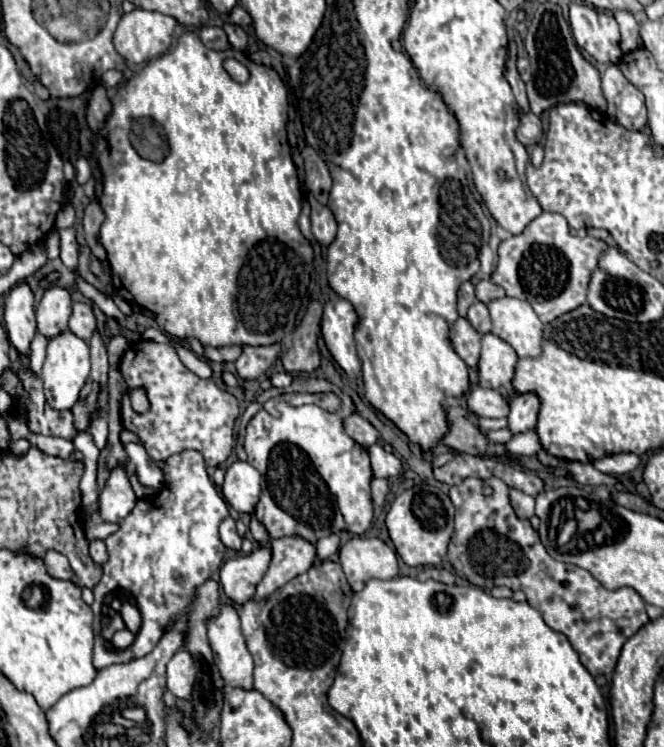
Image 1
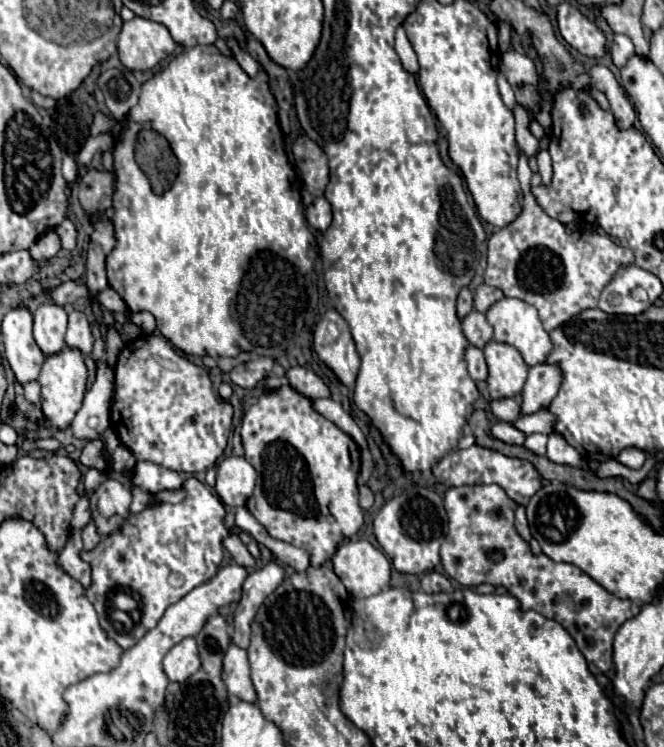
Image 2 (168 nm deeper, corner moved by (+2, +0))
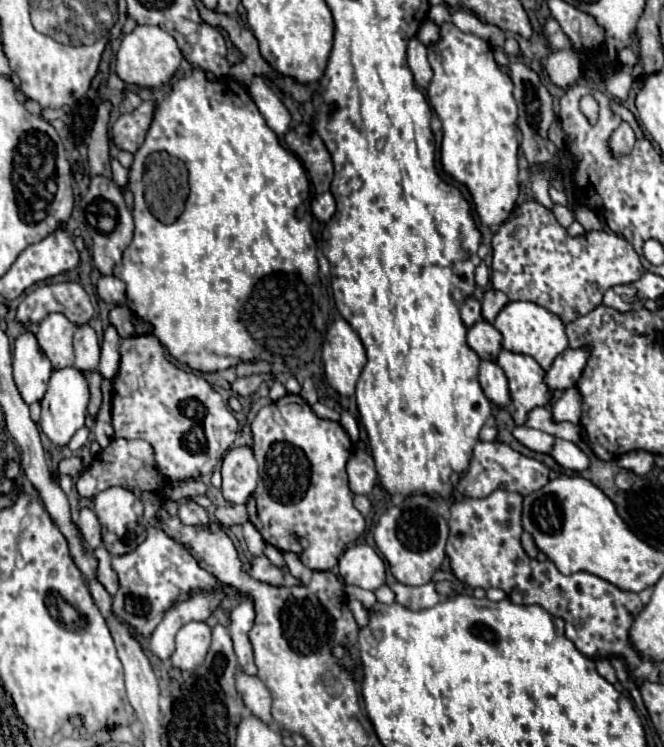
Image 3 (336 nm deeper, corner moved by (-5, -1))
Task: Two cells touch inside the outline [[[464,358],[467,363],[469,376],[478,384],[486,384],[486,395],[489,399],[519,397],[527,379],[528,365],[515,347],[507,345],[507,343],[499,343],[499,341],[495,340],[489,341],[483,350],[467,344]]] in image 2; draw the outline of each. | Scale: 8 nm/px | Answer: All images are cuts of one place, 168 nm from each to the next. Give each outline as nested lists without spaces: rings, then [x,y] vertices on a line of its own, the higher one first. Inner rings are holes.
[[[491,340],[483,348],[488,374],[485,380],[487,397],[519,397],[525,385],[528,365],[521,353],[507,343]]]
[[[467,344],[464,358],[467,363],[469,376],[478,384],[485,383],[488,374],[488,367],[485,362],[483,350]]]

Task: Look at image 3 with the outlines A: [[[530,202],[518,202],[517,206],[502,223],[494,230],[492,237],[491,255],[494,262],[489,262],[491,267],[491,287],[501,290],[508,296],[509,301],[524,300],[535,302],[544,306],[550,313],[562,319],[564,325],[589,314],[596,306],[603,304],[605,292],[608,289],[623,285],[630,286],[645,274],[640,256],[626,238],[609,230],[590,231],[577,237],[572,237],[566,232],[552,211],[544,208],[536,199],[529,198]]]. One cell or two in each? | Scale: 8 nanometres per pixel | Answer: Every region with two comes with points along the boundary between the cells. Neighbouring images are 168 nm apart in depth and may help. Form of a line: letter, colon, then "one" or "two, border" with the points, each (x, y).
A: one

